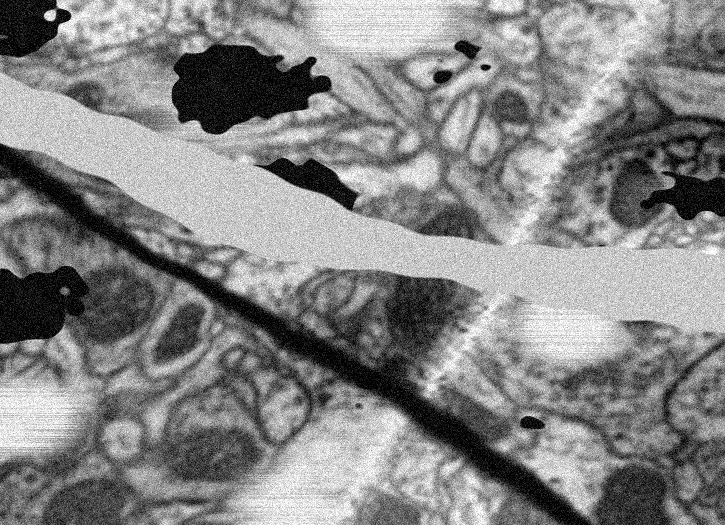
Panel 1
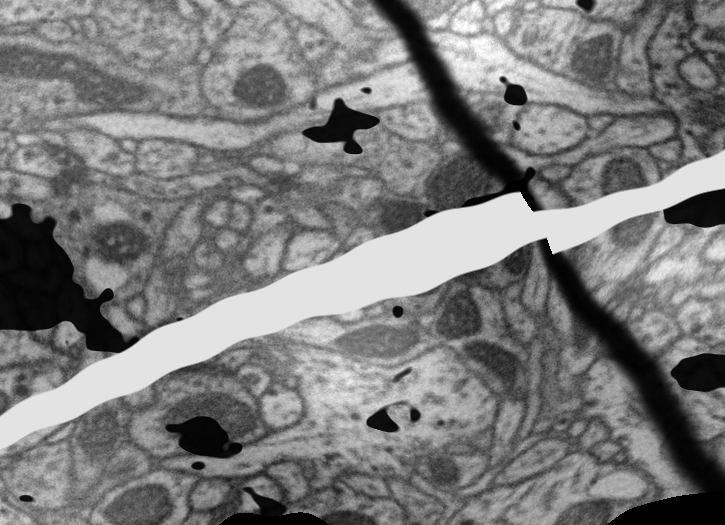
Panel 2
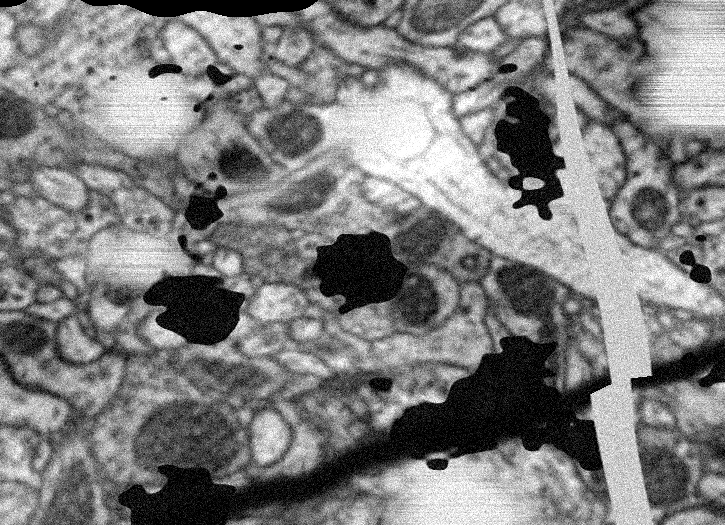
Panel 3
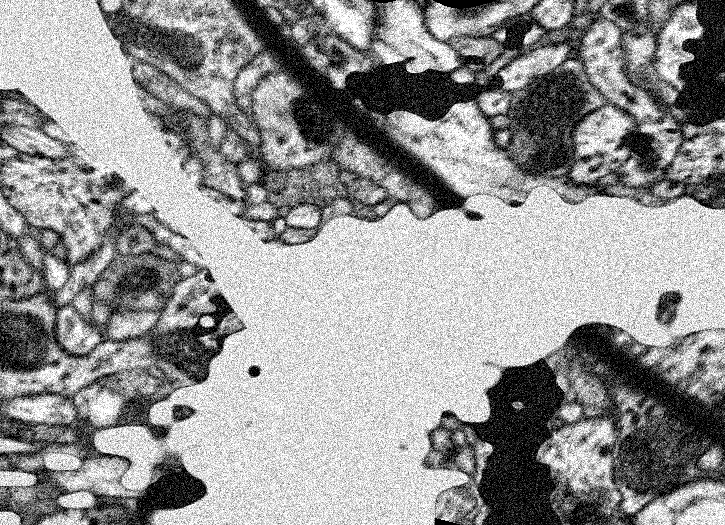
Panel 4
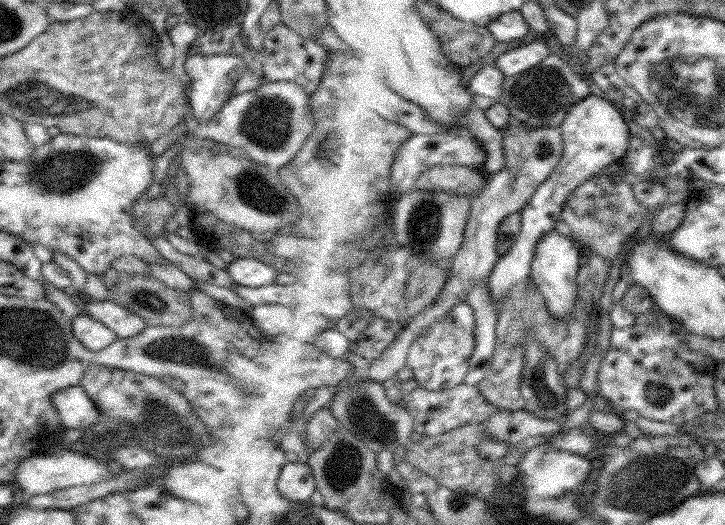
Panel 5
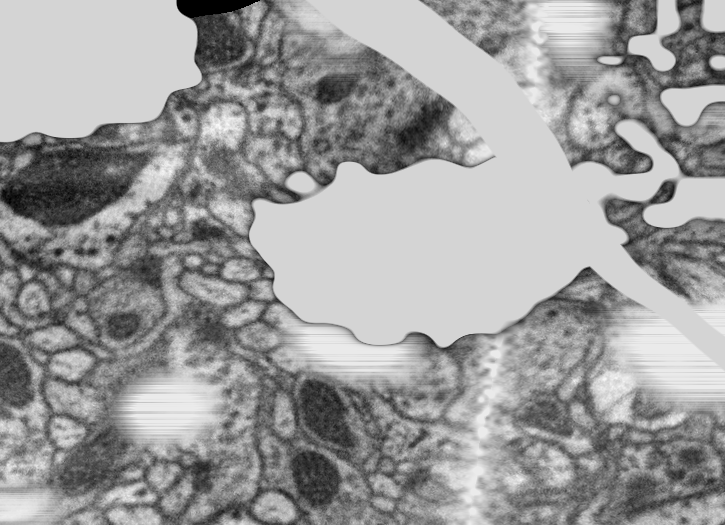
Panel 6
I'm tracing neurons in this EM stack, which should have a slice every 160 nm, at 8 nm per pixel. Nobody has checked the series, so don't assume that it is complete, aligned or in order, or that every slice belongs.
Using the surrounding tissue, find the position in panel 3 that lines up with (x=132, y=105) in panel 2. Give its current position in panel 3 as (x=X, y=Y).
(x=116, y=169)

